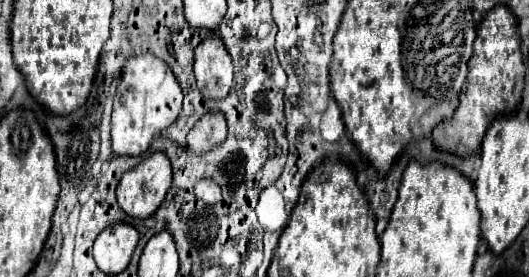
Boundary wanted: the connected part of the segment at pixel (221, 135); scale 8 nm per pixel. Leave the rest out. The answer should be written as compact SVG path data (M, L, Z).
M222 113L204 115L186 137L186 147L194 155L204 155L226 139L226 119Z

